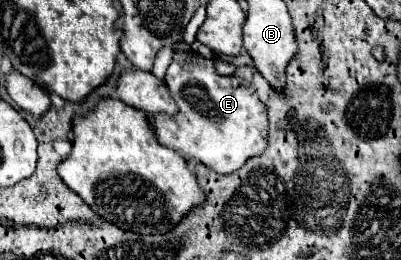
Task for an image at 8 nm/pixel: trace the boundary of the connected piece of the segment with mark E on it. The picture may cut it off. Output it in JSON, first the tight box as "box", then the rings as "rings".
{"box":[156,53,268,173],"rings":[[[176,53],[166,73],[166,85],[178,105],[176,115],[156,115],[156,137],[164,147],[204,163],[216,173],[234,173],[246,159],[268,147],[268,113],[256,87],[238,77],[218,75],[214,61],[196,53]]]}

